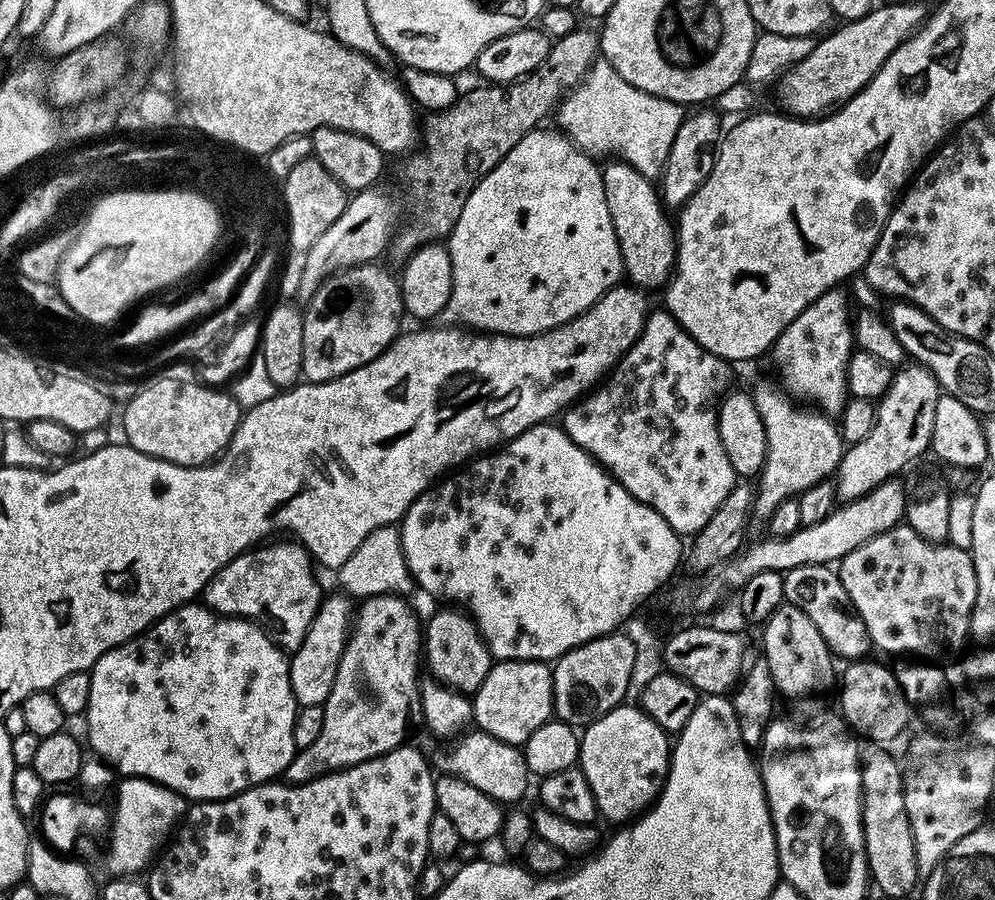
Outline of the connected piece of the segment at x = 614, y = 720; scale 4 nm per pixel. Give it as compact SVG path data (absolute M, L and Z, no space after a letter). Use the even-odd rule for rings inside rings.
M621 706L606 714L600 720L583 729L580 741L580 762L583 779L592 794L597 813L613 820L616 826L624 826L635 821L641 814L649 811L659 801L664 790L670 767L670 736L659 724L653 722L643 707Z

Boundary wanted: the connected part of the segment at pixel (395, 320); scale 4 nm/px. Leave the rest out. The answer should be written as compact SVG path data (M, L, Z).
M362 264L336 272L321 286L306 304L304 312L304 380L310 384L325 384L350 374L363 364L379 358L401 335L400 319L405 319L402 284L384 268Z

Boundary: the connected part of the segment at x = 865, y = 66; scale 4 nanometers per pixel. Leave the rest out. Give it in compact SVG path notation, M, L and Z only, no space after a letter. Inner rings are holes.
M900 4L897 8L877 6L866 18L845 23L845 28L838 29L833 36L825 35L805 61L779 78L783 111L792 118L811 120L849 104L874 77L881 75L888 59L924 27L929 16L929 9L920 4Z

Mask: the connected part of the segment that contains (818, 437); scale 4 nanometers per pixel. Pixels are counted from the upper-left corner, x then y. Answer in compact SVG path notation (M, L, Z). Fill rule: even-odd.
M760 384L754 391L754 399L768 439L768 459L758 480L760 492L758 488L754 512L757 517L771 518L788 500L800 498L812 487L836 476L844 461L846 441L841 429L837 425L835 428L827 415L801 406L783 387Z

